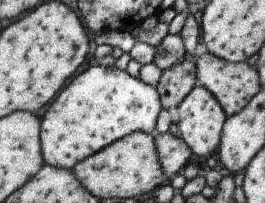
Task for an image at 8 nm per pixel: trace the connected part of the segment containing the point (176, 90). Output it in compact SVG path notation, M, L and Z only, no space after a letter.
M188 55L178 63L162 71L162 77L156 89L161 97L164 110L176 107L197 85L197 67Z

